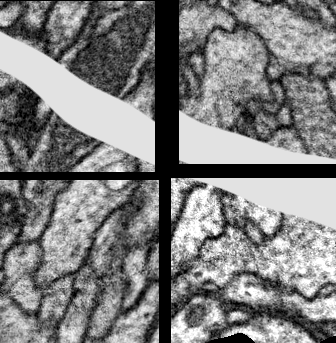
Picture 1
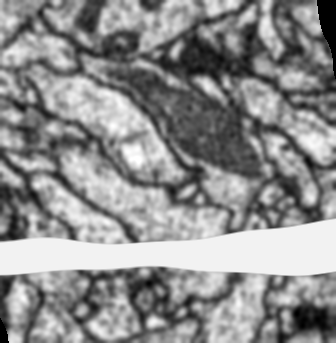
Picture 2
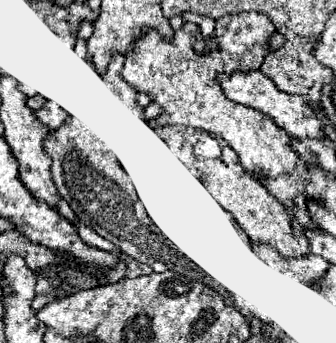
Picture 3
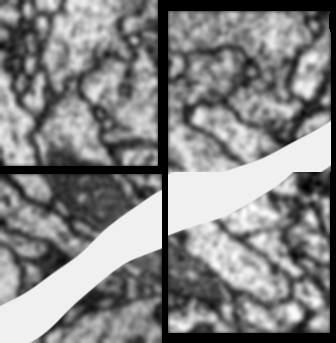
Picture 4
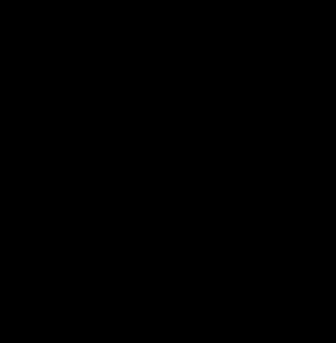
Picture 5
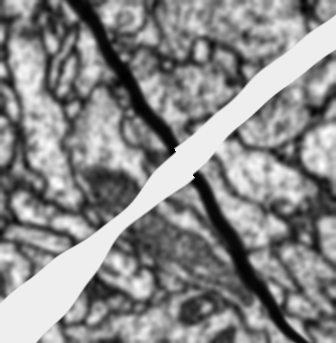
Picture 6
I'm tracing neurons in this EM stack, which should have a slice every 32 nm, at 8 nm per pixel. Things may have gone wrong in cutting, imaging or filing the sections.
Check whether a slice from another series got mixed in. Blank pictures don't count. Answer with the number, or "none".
none

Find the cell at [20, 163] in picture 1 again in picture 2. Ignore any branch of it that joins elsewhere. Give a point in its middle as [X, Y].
[174, 53]

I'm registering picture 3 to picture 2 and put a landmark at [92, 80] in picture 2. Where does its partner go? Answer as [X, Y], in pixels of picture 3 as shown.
[238, 223]

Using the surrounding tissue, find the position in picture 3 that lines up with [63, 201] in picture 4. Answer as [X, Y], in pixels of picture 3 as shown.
[73, 209]

